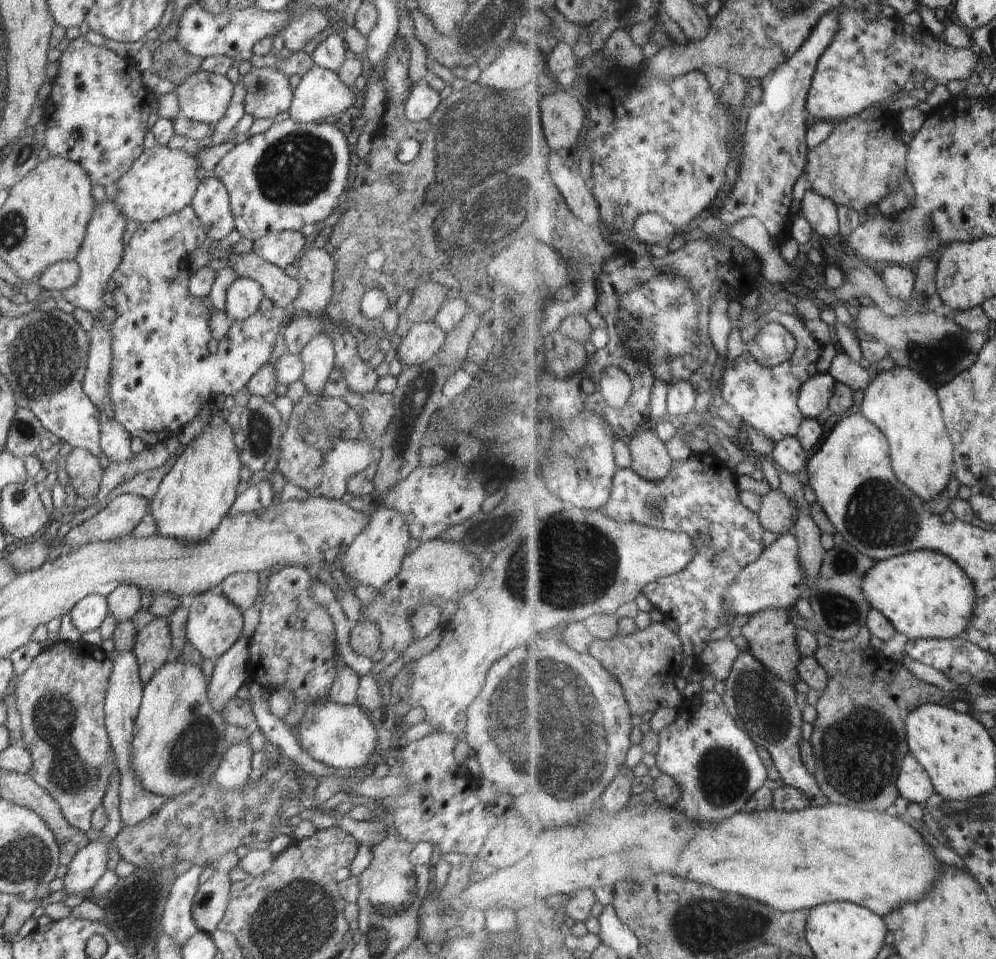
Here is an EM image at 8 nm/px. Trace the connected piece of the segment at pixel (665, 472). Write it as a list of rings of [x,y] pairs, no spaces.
[[[643,428],[634,438],[629,439],[633,453],[633,470],[638,472],[645,480],[666,481],[675,468],[675,461],[670,455],[669,446],[666,445],[654,429]]]

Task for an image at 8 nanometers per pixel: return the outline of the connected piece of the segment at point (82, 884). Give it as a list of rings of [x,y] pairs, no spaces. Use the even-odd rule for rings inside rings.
[[[102,833],[98,840],[88,842],[68,866],[68,873],[64,876],[64,889],[69,895],[81,896],[88,890],[93,890],[98,880],[107,870],[109,846],[103,840]]]

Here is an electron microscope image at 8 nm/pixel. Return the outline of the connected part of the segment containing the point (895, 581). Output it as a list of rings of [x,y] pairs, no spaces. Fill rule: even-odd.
[[[919,549],[878,562],[865,579],[865,594],[906,637],[958,639],[966,636],[977,612],[977,589],[968,573],[945,553]]]

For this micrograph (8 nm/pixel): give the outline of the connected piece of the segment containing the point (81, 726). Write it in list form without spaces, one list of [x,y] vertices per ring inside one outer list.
[[[57,641],[53,645],[43,649],[42,653],[37,658],[34,658],[32,665],[22,674],[17,686],[11,692],[11,695],[16,697],[17,709],[20,717],[22,717],[22,739],[24,739],[24,748],[30,752],[33,761],[32,769],[28,774],[43,790],[46,790],[58,802],[58,805],[61,807],[61,814],[68,824],[84,833],[87,833],[92,828],[91,817],[94,810],[98,806],[103,805],[103,799],[109,786],[112,769],[114,764],[116,764],[115,755],[112,751],[109,735],[105,726],[105,697],[113,670],[113,657],[116,656],[115,651],[113,653],[106,653],[85,642],[71,644],[70,642]]]

